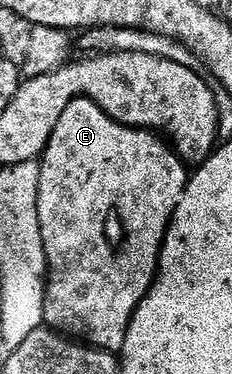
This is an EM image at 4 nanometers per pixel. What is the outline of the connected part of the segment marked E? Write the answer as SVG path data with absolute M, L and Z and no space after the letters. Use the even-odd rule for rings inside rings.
M85 98L74 100L60 114L60 122L56 122L56 130L52 130L52 138L40 157L40 190L38 191L38 213L40 214L40 234L46 251L46 301L44 302L45 327L61 332L67 338L73 338L91 348L98 348L102 352L121 353L130 319L136 314L140 302L148 294L158 275L158 256L162 252L162 240L170 220L174 216L176 206L186 189L188 179L187 165L182 163L177 152L161 135L145 128L130 128L127 124L116 122L108 115L95 100Z

